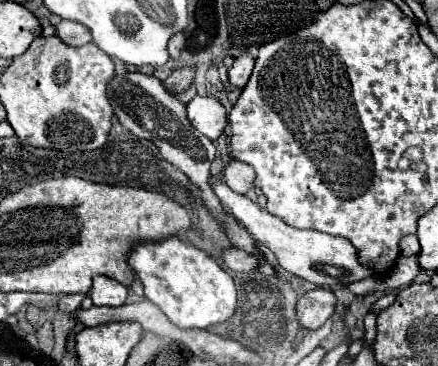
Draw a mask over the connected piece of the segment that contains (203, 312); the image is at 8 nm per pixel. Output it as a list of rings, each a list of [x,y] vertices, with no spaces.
[[[169,236],[151,244],[135,244],[127,256],[127,264],[143,282],[145,298],[157,304],[179,328],[209,328],[225,322],[235,312],[237,290],[233,278],[213,256],[179,236]]]

